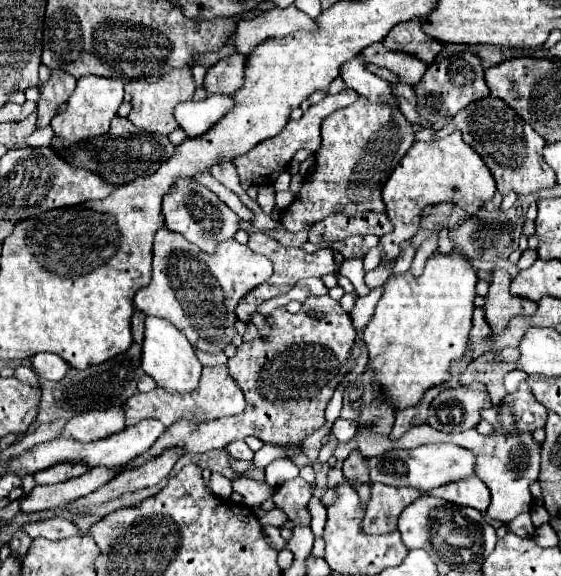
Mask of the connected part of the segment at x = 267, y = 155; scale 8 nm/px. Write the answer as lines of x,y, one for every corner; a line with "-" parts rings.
344,89
342,93
338,93
338,95
328,95
328,97
322,99
320,103
312,105
308,111
304,111
304,115
302,115
298,121
288,121
286,127
276,135
276,139
266,139
266,141
262,141
262,143
258,143
256,147
252,147
246,155
240,155
240,157
234,159
234,165
236,165
236,169
238,169
238,177
240,177
242,181
250,181
250,183
254,183
254,185
274,185
276,177
288,167
288,163
292,161
292,157
294,157
294,153
296,153
298,149
304,147
304,149
310,149
310,151
314,151
314,153
320,149
320,143
322,143
322,141
320,141
320,125
322,125
322,121
324,121
330,113
334,113
334,111
338,111
338,109
344,109
344,107
348,107
350,103
354,103
356,97
358,97
356,91

